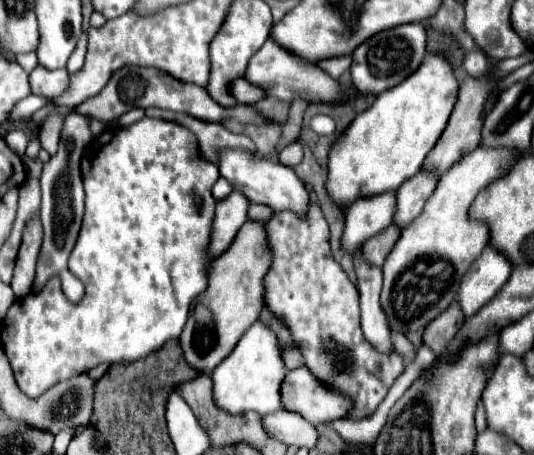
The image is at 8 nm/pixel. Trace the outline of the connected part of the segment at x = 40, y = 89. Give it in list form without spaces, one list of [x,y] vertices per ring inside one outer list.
[[[37,65],[29,75],[31,91],[33,95],[41,97],[57,97],[67,89],[69,73],[67,69],[45,69],[43,65]]]

